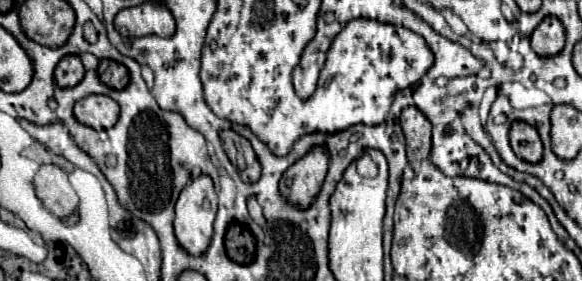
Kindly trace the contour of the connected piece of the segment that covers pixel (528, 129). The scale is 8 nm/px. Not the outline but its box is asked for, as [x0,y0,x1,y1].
[511,123,543,163]

